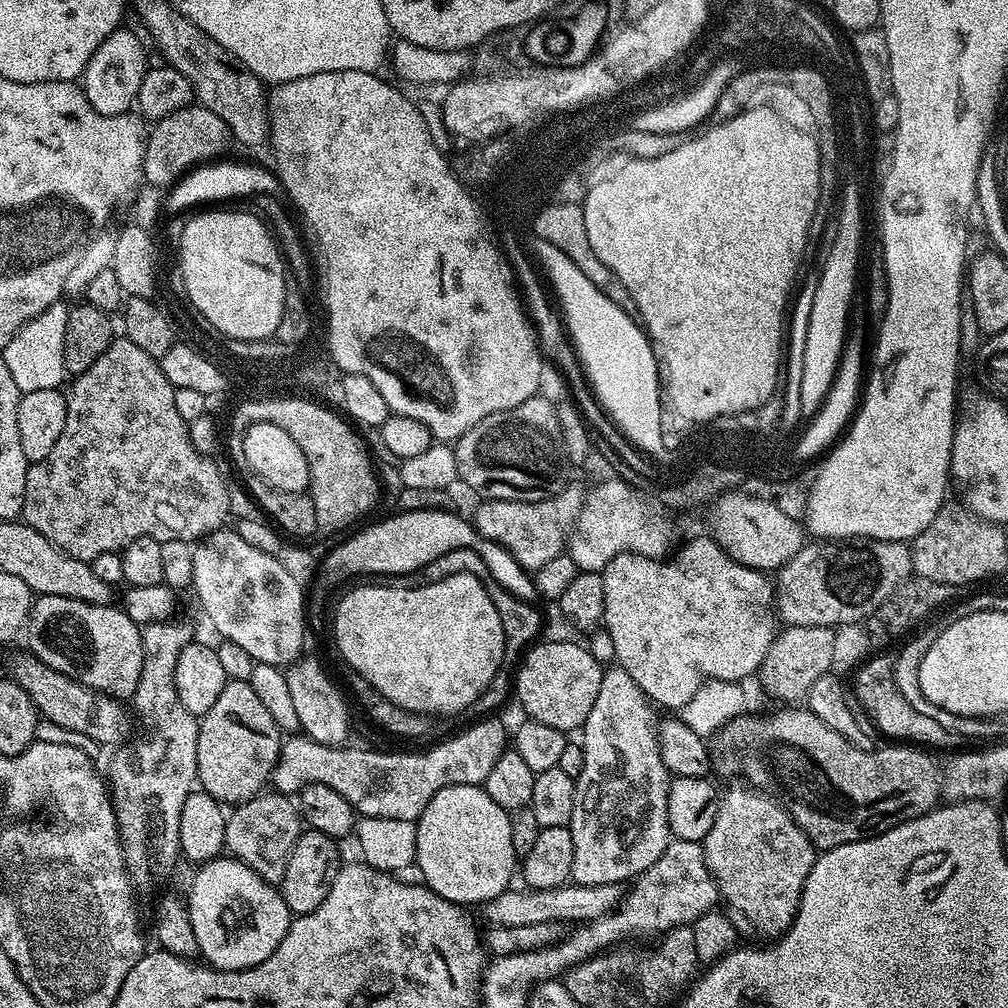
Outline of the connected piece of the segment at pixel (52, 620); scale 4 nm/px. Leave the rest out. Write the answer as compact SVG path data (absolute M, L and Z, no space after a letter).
M61 596L35 597L26 625L31 655L49 664L54 670L66 674L96 692L117 698L135 697L138 678L142 674L141 625L135 624L129 616L116 606L106 604L87 604L81 600L71 600Z

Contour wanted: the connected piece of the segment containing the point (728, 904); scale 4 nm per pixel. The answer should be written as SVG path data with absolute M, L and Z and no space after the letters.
M747 783L723 789L718 814L704 839L704 857L737 933L777 937L787 931L818 852L779 799Z

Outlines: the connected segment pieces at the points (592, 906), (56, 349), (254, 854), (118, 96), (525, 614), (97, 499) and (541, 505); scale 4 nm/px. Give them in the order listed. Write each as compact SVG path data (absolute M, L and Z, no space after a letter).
M569 882L560 888L525 890L523 887L509 887L507 892L485 900L482 905L484 916L489 925L498 927L529 926L539 923L550 923L555 926L577 922L597 920L615 909L622 896L621 885L618 884L577 884Z
M51 304L42 314L25 323L2 350L10 376L22 394L30 390L57 388L66 378L64 350L68 308L63 304Z
M268 790L227 813L224 847L229 857L241 860L265 882L279 885L286 874L286 862L302 831L302 813L291 795Z
M117 30L109 34L106 42L98 46L90 62L84 67L82 87L90 106L107 116L117 116L129 111L137 103L139 87L146 71L146 48L132 32Z
M455 548L446 554L442 554L442 558L434 558L434 562L430 562L426 567L421 568L419 572L399 572L398 574L362 574L361 576L351 576L346 581L349 589L354 588L389 588L390 590L418 590L427 584L434 582L442 582L447 576L454 574L470 574L474 578L486 582L488 593L490 594L490 602L494 602L494 610L498 610L498 614L504 623L505 633L512 632L529 632L530 635L536 636L540 632L540 616L528 604L523 604L498 577L492 576L492 568L487 564L486 556L480 552L476 552L473 548Z
M126 338L113 339L112 345L80 376L71 381L72 392L67 393L68 409L66 410L66 426L62 426L62 434L58 434L58 442L54 442L54 450L42 462L28 465L26 474L26 494L24 495L24 511L22 513L23 523L30 525L42 538L54 542L56 548L60 548L66 554L70 554L79 560L92 561L98 558L98 554L107 552L120 552L134 538L139 536L149 536L158 541L166 540L190 540L199 541L211 532L221 531L228 520L228 507L232 500L228 497L228 484L224 481L224 476L220 473L220 468L212 460L203 460L201 453L192 444L192 439L188 433L189 421L178 414L178 409L174 406L174 394L176 389L172 387L171 382L166 378L166 374L160 368L159 359L146 350L141 350L139 346L134 346Z
M569 482L556 496L534 502L481 499L480 505L476 508L474 527L485 541L491 542L493 545L496 543L498 547L505 548L522 567L529 568L529 573L535 574L542 566L546 566L546 562L558 558L567 549L568 538L572 535L572 529L576 527L576 520L584 508L585 499L585 489L580 489L576 482Z

